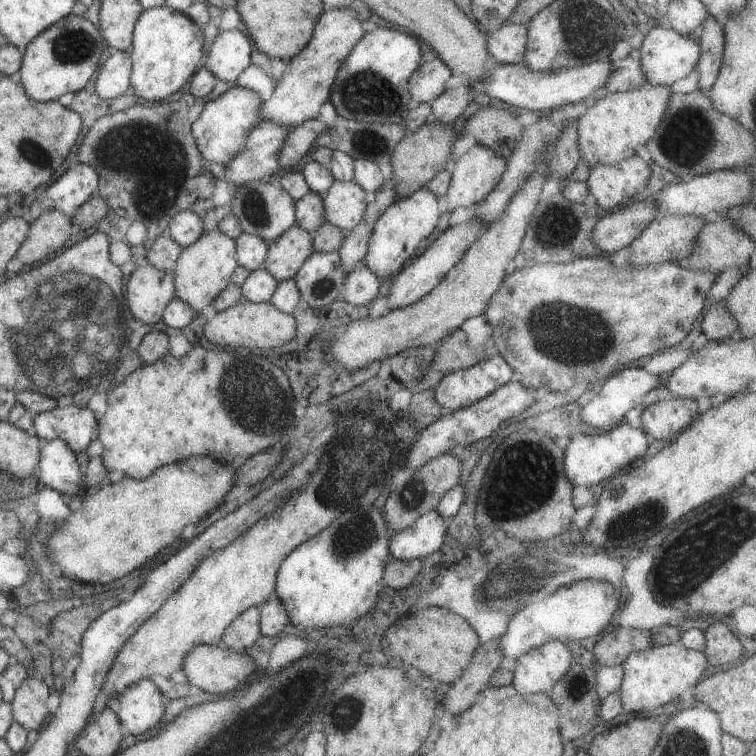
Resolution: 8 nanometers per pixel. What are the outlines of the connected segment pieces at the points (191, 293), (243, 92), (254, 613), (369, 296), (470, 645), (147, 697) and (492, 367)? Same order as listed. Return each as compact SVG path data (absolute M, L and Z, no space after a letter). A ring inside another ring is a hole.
M229 213L213 230L202 234L179 253L171 272L174 276L174 294L195 313L211 304L213 298L230 283L230 276L238 265L235 260L235 239L241 233L239 221Z
M233 85L217 98L206 102L199 116L191 122L191 136L197 140L197 148L201 158L209 163L227 164L233 156L237 156L247 140L247 134L260 123L259 106L263 96L258 91Z
M251 606L251 608L240 612L229 622L229 626L223 631L221 640L217 645L222 649L233 650L233 652L243 652L260 635L259 615L260 612L257 606Z
M360 263L344 276L341 298L351 306L363 306L375 298L380 282L373 272Z
M423 606L411 614L403 614L385 628L380 640L380 652L393 667L407 665L419 670L438 683L450 684L469 664L480 640L464 618L445 608Z
M149 679L129 684L117 698L117 718L125 732L143 734L147 728L157 726L163 716L165 704L157 687Z
M499 353L473 366L447 373L433 386L433 400L451 411L469 406L503 386L512 370Z

